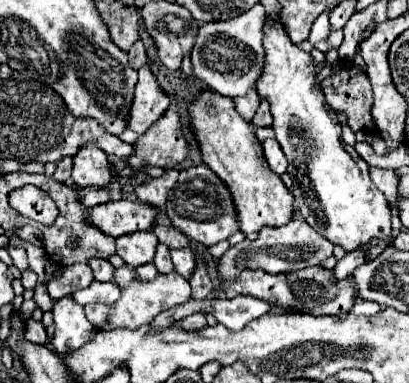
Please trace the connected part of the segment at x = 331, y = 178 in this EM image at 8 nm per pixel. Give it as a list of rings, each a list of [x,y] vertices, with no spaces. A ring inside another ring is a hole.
[[[276,21],[274,25],[266,23],[264,49],[266,49],[266,59],[264,59],[266,67],[256,87],[258,87],[258,95],[270,103],[270,111],[274,117],[272,127],[276,131],[276,139],[290,163],[288,173],[294,181],[292,195],[296,199],[296,207],[304,215],[306,223],[310,223],[310,227],[314,227],[320,235],[330,239],[334,245],[342,245],[346,251],[354,251],[362,245],[368,245],[370,239],[378,239],[378,247],[368,251],[368,261],[378,257],[392,237],[390,205],[384,193],[370,179],[368,163],[356,151],[348,153],[346,143],[342,141],[342,127],[336,119],[336,113],[324,103],[324,95],[314,91],[316,77],[314,77],[314,61],[310,53],[304,53],[290,41],[280,21]]]

